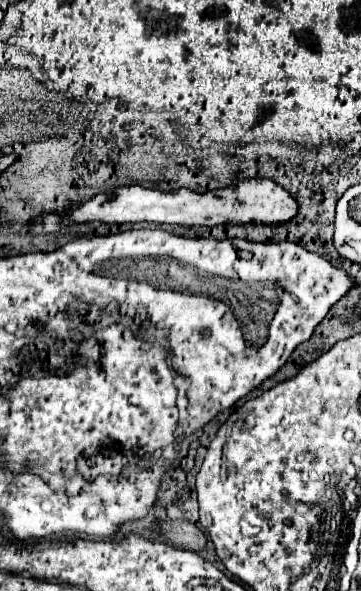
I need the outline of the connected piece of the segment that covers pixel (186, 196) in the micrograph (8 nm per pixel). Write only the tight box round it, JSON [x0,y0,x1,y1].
[66,178,298,226]

